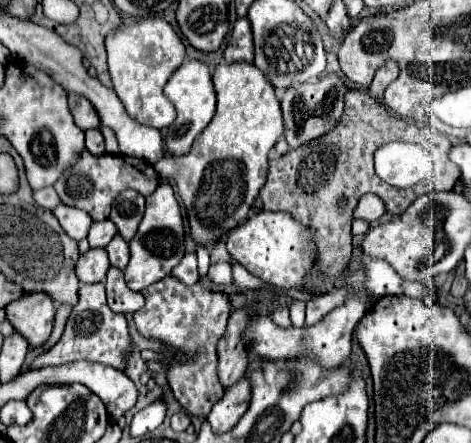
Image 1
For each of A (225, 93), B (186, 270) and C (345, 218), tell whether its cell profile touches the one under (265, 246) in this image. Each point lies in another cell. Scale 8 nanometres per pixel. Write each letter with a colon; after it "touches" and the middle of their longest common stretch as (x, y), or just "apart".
A: touches (235, 229)
B: apart
C: touches (301, 222)

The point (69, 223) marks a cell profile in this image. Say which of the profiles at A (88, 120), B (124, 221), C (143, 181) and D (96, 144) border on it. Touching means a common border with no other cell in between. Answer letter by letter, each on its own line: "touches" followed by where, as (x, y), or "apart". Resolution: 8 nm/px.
A: apart
B: apart
C: touches (80, 209)
D: apart

